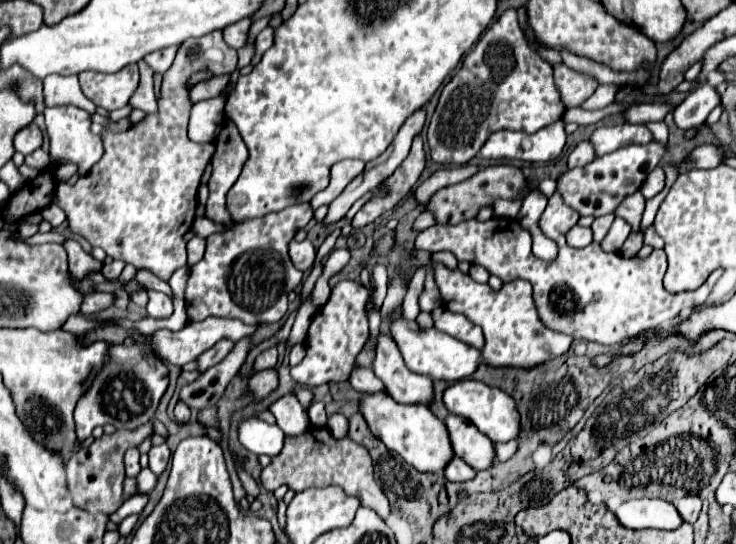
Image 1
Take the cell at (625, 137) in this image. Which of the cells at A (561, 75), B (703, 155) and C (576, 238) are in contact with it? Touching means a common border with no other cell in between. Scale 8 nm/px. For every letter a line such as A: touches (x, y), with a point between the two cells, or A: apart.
A: apart
B: apart
C: apart

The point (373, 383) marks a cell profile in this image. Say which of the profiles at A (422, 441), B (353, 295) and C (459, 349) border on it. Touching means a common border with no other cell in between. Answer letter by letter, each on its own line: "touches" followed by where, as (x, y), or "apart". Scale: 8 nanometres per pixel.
A: touches (374, 393)
B: touches (351, 372)
C: apart

